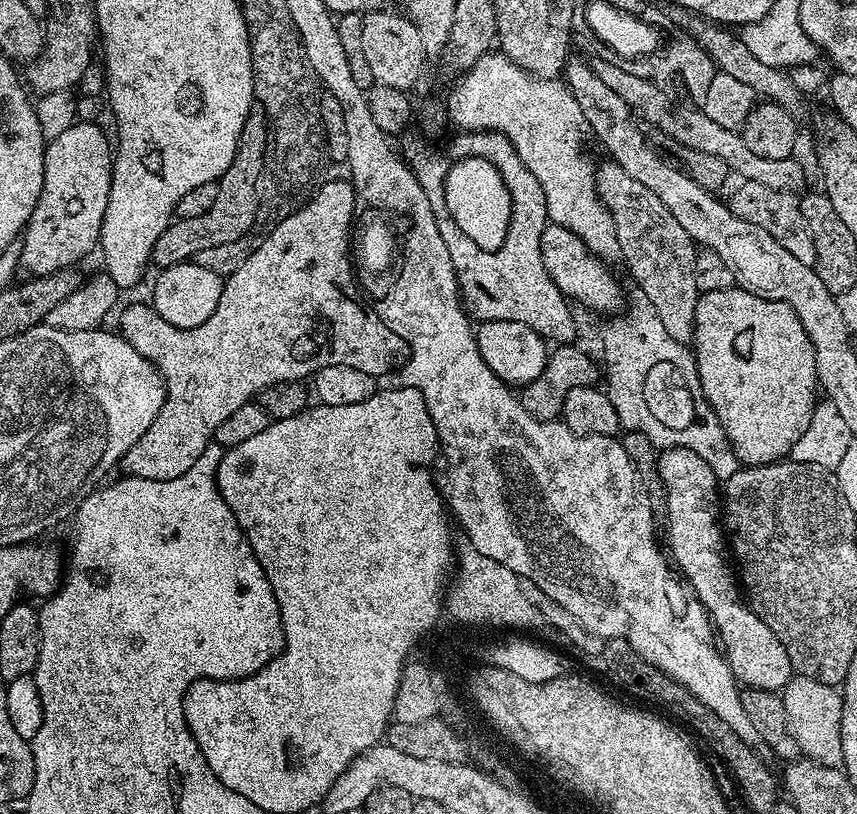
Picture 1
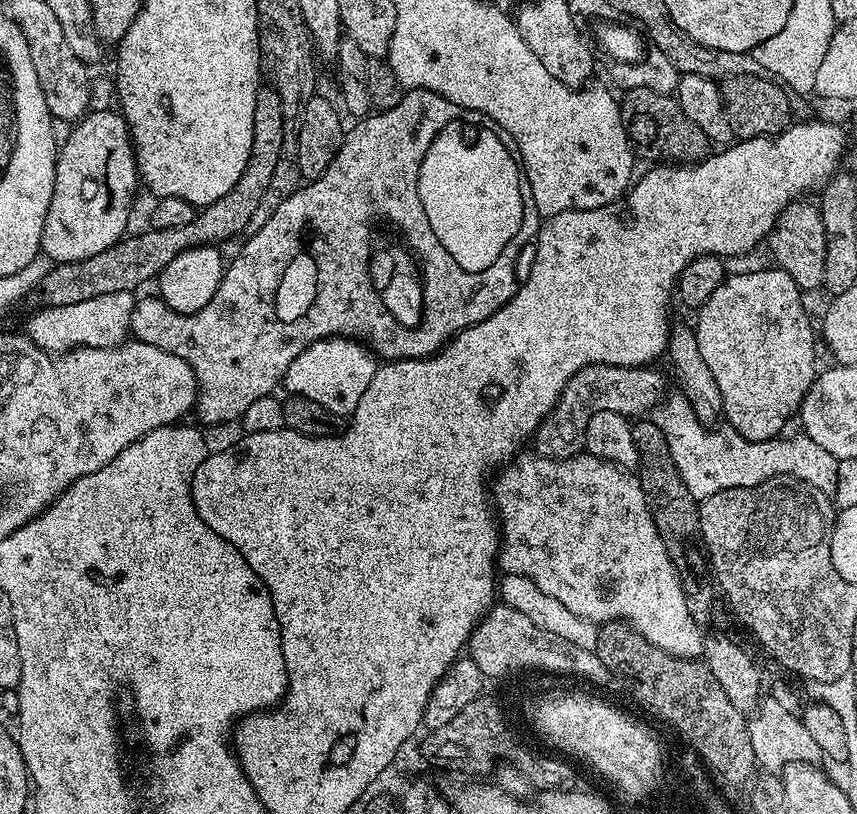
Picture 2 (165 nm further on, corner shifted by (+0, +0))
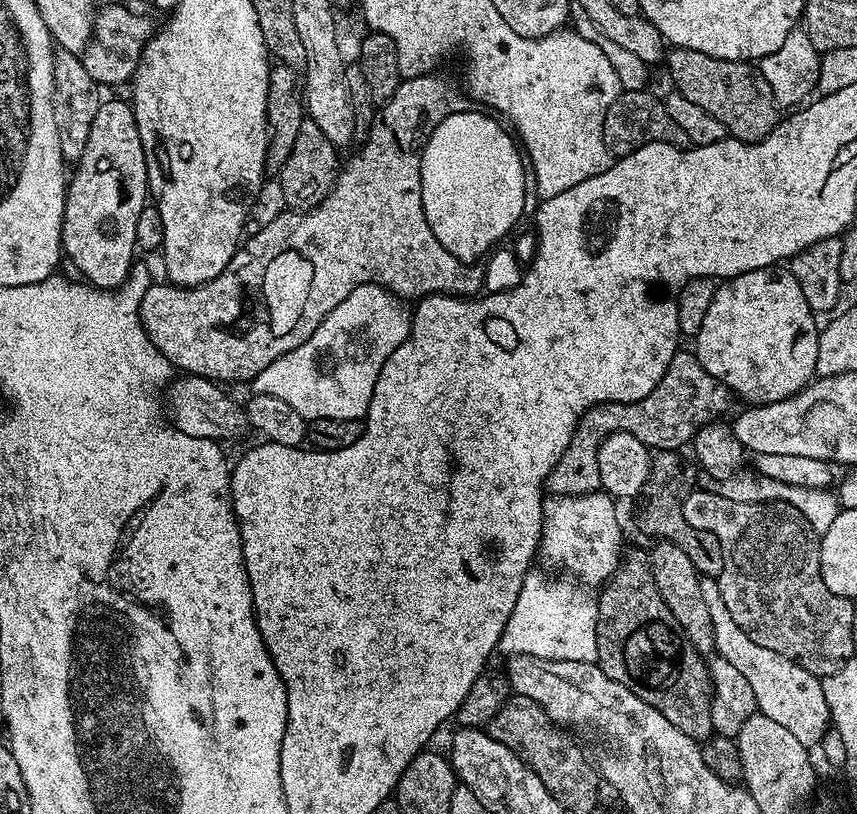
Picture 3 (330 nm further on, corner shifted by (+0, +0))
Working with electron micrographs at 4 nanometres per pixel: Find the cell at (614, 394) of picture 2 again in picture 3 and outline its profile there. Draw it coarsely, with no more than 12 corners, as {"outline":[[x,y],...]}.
{"outline":[[691,351],[638,402],[595,404],[547,491],[600,491],[598,446],[615,431],[680,450],[734,403]]}

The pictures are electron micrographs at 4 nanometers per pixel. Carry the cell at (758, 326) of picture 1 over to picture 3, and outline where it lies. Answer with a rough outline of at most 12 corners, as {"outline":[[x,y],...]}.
{"outline":[[791,267],[717,287],[694,355],[752,406],[816,376]]}

